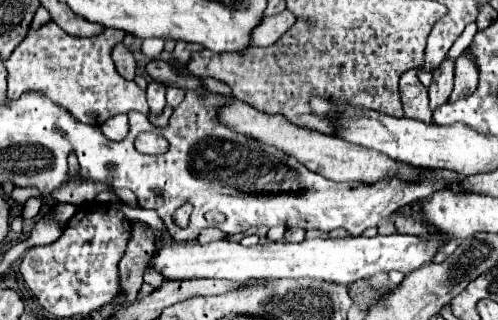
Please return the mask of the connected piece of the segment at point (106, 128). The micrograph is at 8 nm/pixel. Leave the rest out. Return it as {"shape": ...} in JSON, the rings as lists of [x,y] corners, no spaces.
{"shape":[[[117,114],[113,118],[109,118],[103,126],[101,126],[103,134],[109,136],[109,140],[123,140],[127,136],[129,124],[127,124],[127,114]]]}

